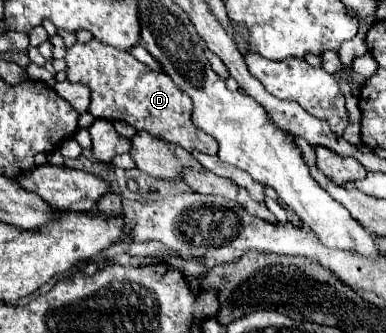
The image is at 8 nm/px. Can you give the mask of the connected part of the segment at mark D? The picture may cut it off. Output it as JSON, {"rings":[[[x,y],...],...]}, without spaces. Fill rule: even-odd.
{"rings":[[[90,39],[88,43],[80,43],[76,41],[72,47],[66,49],[66,75],[70,83],[80,83],[86,85],[90,89],[90,105],[88,105],[88,113],[96,119],[110,119],[110,121],[126,121],[128,125],[132,125],[136,131],[148,131],[160,139],[166,139],[170,143],[176,143],[180,147],[184,147],[186,151],[204,151],[208,155],[216,155],[218,151],[218,143],[206,135],[204,131],[198,131],[198,127],[194,127],[190,115],[192,115],[192,103],[190,97],[186,93],[180,91],[180,87],[162,71],[154,71],[148,65],[136,61],[130,53],[120,51],[116,47],[110,47],[98,39]]]}

